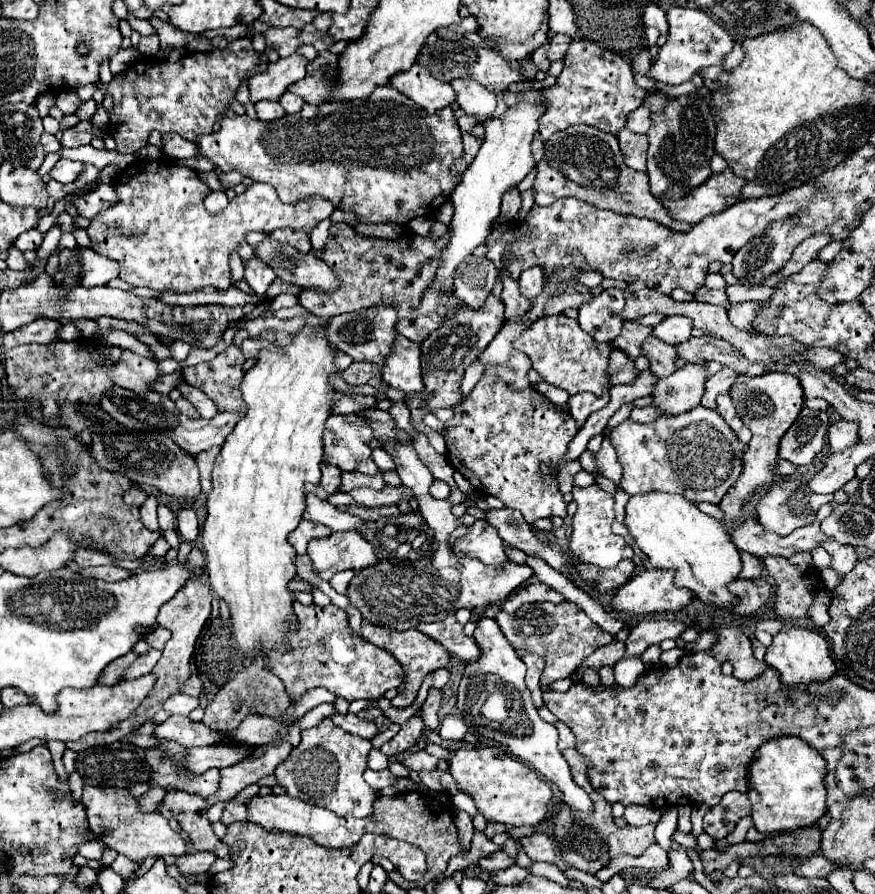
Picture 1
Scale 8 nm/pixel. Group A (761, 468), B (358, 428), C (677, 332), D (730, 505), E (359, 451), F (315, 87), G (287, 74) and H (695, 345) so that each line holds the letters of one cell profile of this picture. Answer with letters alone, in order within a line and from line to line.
A D
B E
C
F
G
H

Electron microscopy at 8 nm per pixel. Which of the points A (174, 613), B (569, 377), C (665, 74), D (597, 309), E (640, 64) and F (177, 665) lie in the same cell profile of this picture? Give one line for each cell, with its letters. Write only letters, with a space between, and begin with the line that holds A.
A F
B
C
D
E

